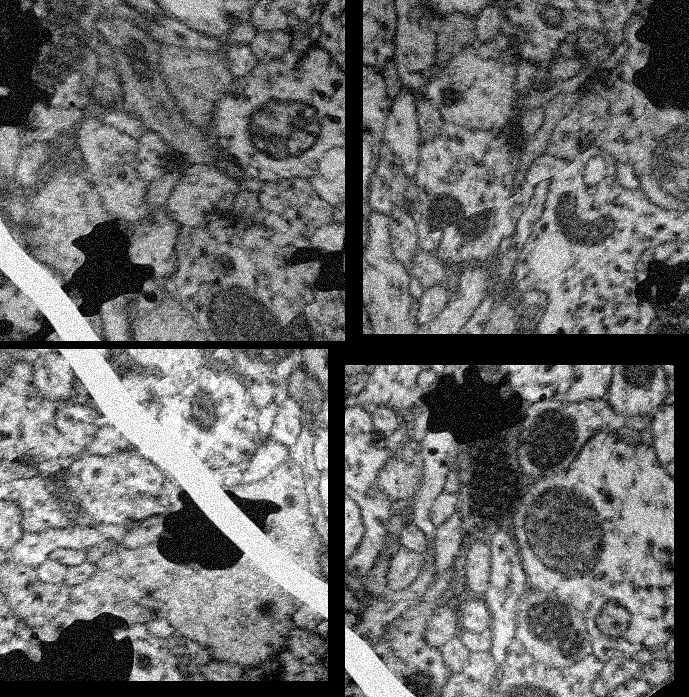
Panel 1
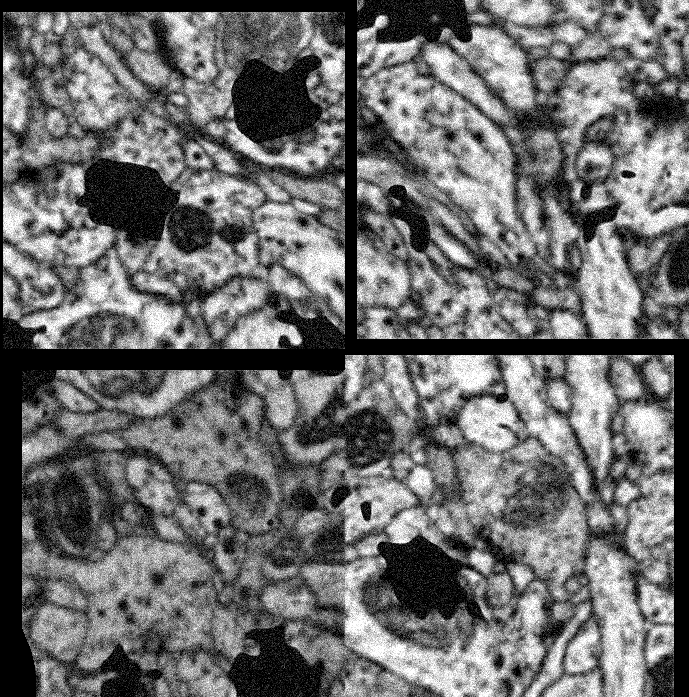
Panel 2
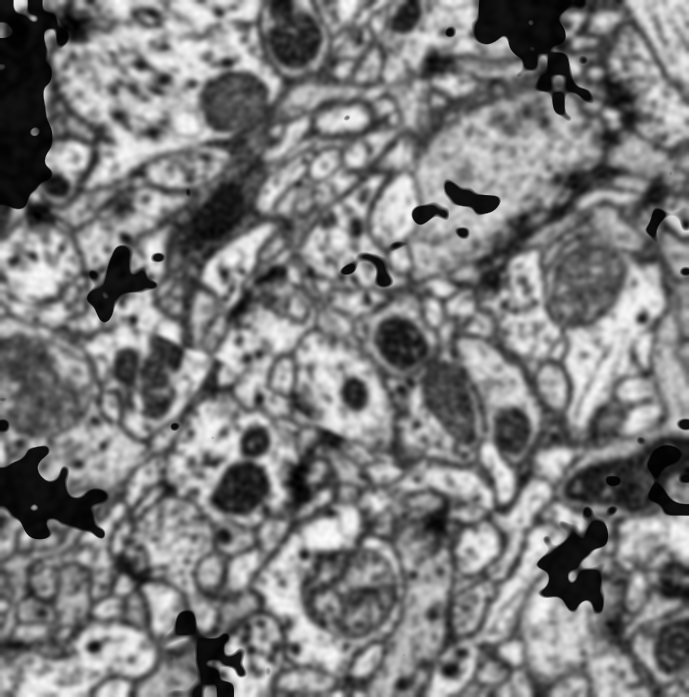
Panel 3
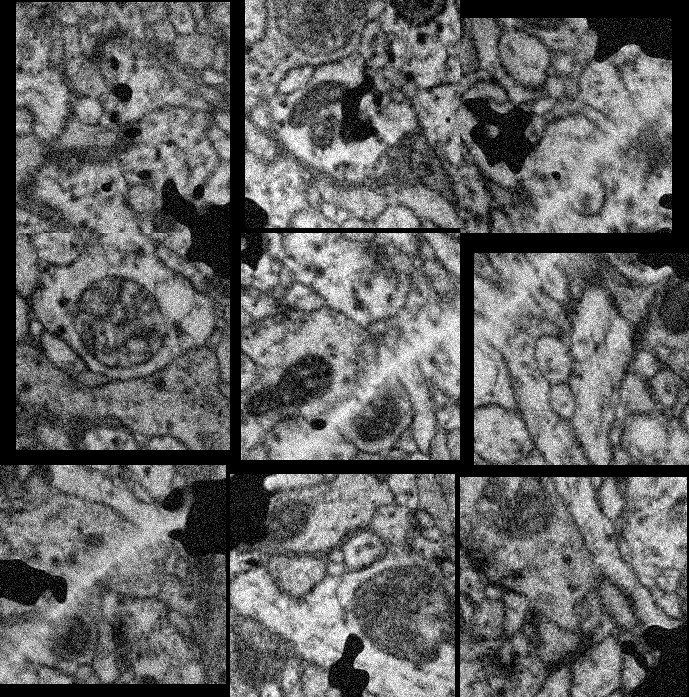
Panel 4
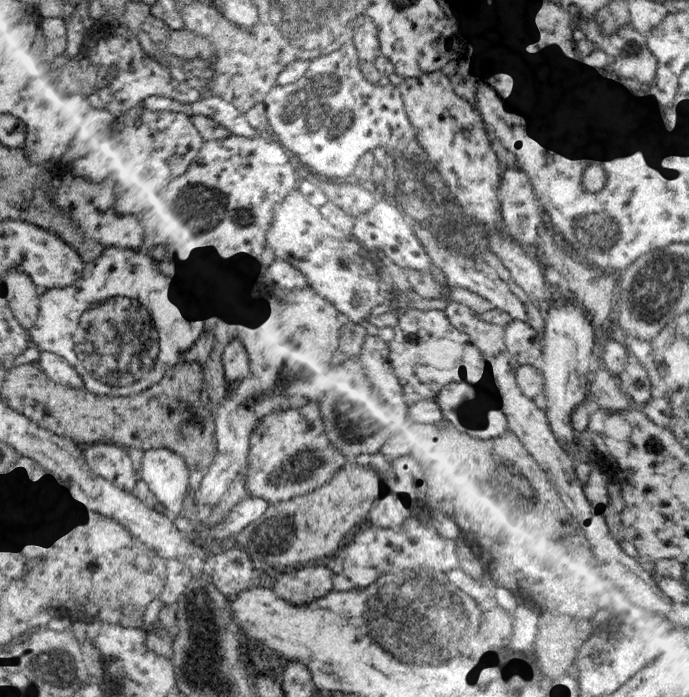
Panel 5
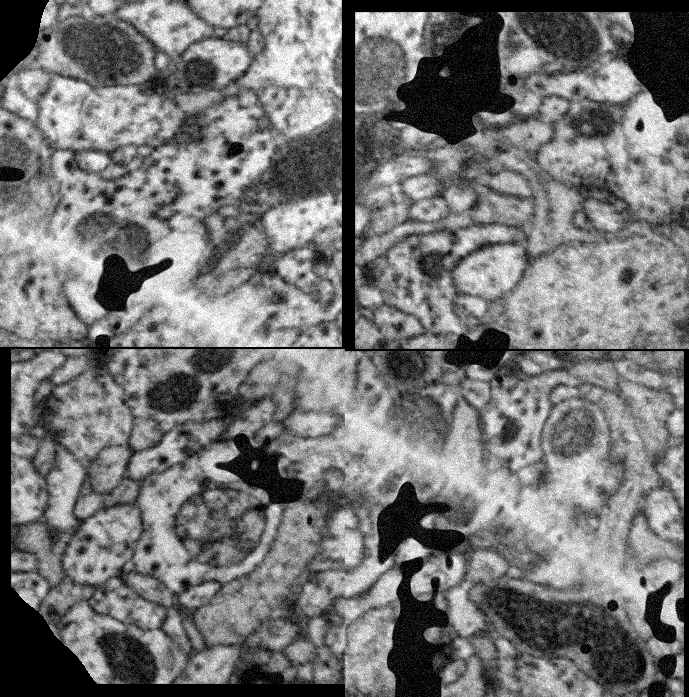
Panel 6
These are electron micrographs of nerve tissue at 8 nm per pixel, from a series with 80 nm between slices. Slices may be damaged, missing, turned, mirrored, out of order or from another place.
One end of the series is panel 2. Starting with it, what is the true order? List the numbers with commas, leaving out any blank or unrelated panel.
2, 4, 5, 3, 6, 1

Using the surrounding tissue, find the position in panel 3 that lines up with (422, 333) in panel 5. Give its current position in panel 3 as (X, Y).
(319, 252)

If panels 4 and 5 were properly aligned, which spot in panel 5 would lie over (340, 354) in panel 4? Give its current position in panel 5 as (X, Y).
(319, 335)

